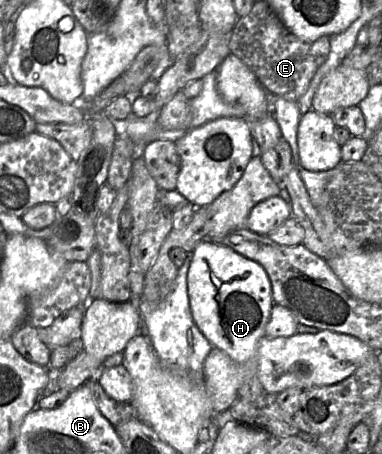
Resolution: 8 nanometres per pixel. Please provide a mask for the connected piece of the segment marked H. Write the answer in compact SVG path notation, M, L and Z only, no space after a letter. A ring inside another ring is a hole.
M208 239L200 241L190 256L187 286L193 320L212 347L224 351L243 368L238 395L254 401L266 393L258 378L256 356L274 305L268 274L257 262Z

